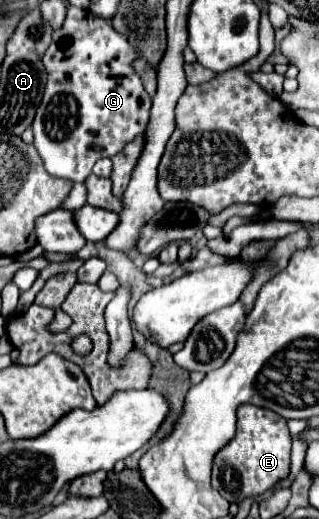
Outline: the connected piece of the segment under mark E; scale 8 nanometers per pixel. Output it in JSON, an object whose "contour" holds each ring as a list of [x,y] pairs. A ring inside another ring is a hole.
{"contour":[[[240,405],[236,437],[214,459],[214,469],[212,469],[214,489],[218,489],[218,493],[230,503],[240,503],[246,497],[256,497],[266,493],[276,483],[288,477],[290,447],[292,439],[284,417],[278,417],[276,413],[270,413],[268,409],[262,407]]]}

